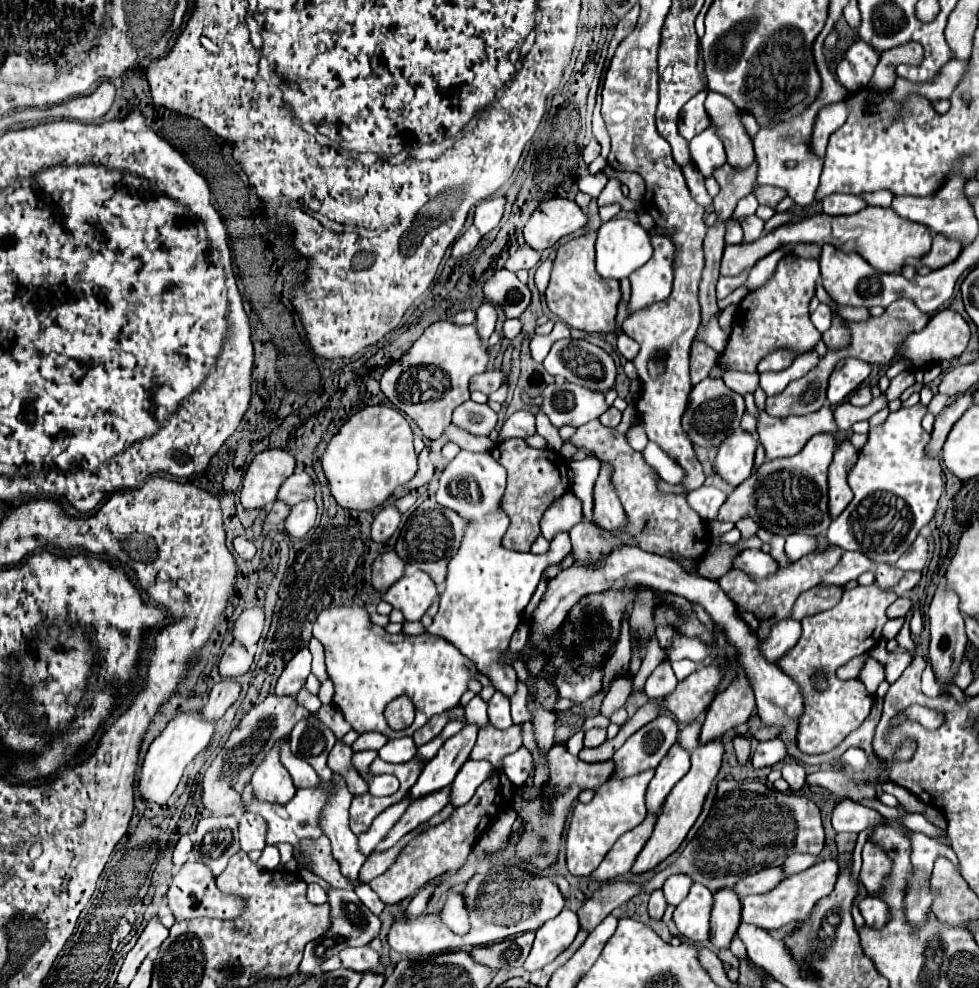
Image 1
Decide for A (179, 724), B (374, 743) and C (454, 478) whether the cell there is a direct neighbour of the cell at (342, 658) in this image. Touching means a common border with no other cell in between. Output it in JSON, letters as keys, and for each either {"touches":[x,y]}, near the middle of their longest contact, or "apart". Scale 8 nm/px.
{"A":"apart","B":{"touches":[375,732]},"C":{"touches":[457,649]}}

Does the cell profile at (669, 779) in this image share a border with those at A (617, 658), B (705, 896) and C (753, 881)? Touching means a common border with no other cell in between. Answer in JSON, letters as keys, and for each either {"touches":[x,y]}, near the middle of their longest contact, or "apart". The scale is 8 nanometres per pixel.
{"A":"apart","B":"apart","C":"apart"}

